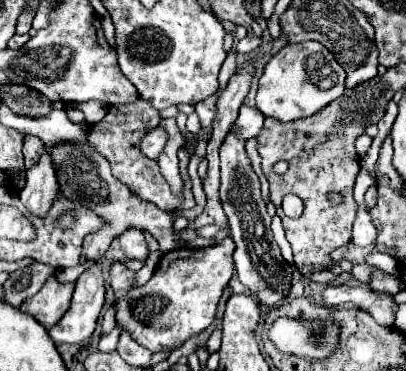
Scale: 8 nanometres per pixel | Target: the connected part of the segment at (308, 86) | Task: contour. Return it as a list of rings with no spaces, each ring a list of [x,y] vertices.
[[[320,42],[288,44],[266,62],[264,74],[258,80],[256,106],[264,116],[280,122],[308,118],[344,94],[344,78],[344,68],[338,66],[334,54]]]

